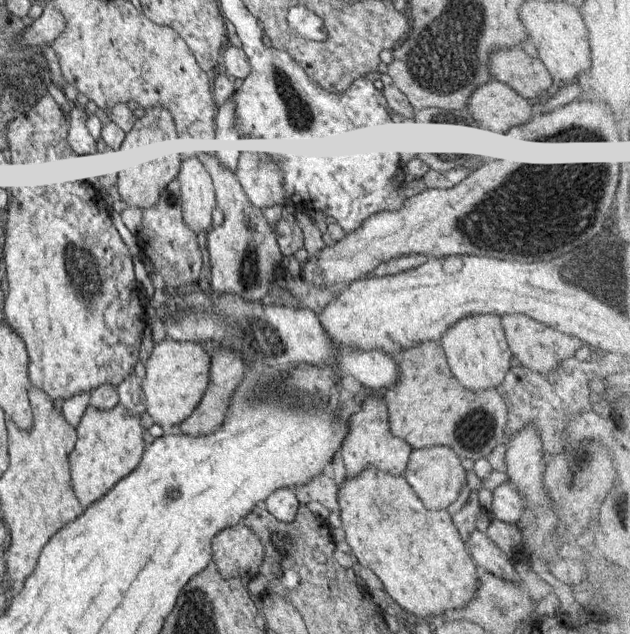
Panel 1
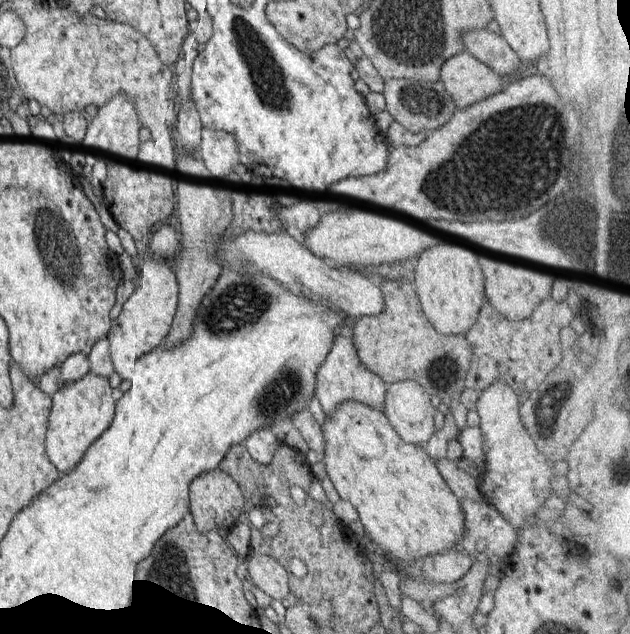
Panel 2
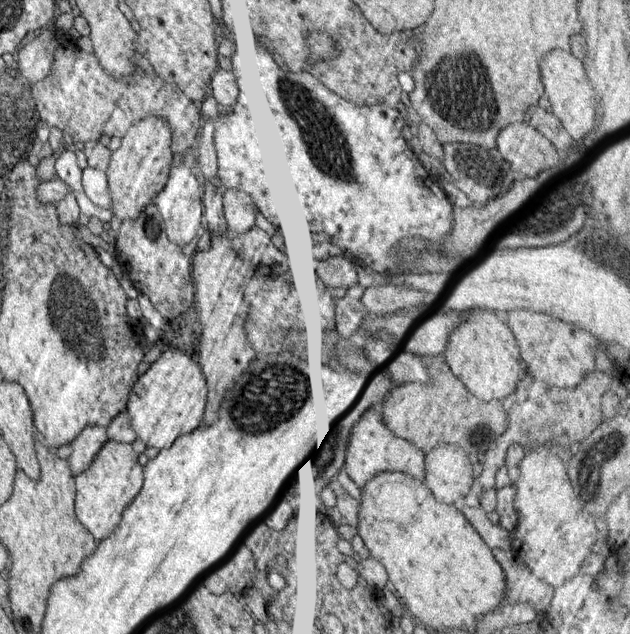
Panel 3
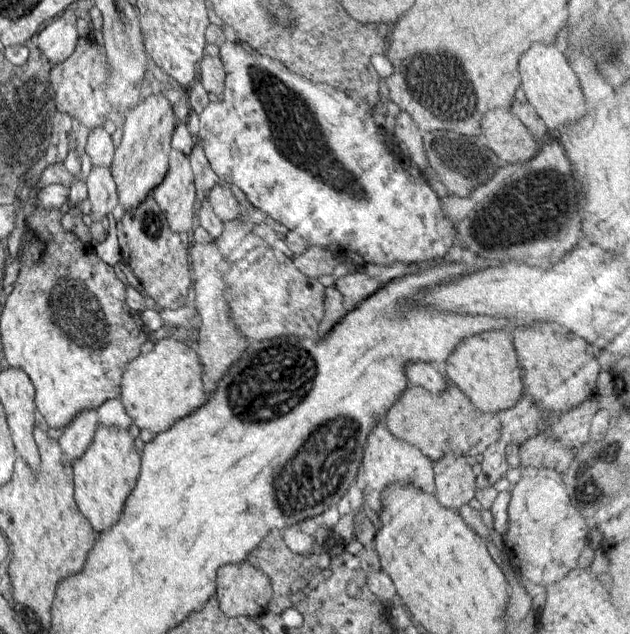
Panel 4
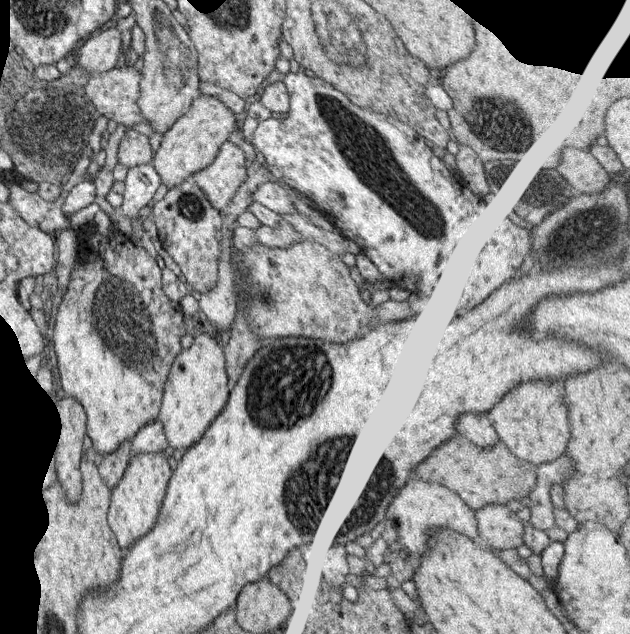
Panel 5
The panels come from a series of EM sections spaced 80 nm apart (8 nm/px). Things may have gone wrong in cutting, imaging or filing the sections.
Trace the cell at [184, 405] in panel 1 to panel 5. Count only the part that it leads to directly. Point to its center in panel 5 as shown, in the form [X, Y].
[197, 388]

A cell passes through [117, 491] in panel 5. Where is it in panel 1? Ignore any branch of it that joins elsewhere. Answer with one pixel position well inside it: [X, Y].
[111, 443]

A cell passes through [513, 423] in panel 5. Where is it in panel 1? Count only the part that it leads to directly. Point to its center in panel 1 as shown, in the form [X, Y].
[476, 347]

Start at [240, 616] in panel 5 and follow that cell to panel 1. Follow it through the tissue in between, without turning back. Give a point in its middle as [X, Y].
[238, 552]

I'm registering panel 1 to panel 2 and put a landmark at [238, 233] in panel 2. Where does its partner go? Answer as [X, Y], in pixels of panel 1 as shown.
[264, 310]

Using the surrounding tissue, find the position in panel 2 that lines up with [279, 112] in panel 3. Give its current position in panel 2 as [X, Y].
[229, 51]

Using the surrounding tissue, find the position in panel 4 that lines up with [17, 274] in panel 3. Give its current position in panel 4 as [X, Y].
[25, 273]

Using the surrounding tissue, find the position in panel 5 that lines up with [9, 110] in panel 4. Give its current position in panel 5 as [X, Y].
[45, 121]

